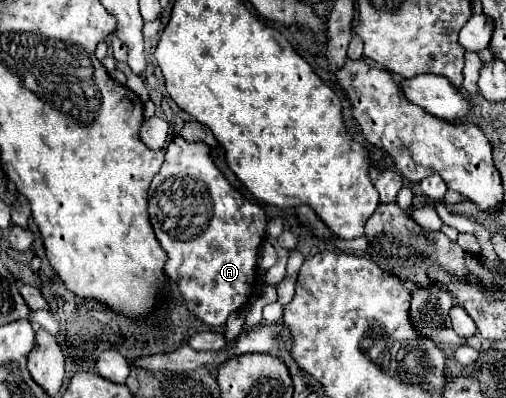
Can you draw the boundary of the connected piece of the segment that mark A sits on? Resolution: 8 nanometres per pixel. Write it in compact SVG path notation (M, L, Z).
M176 136L168 144L164 164L152 178L152 184L148 188L148 216L156 240L160 242L168 258L168 262L164 264L164 272L170 282L178 286L186 308L208 326L224 326L226 318L232 312L244 308L254 294L252 286L256 282L258 248L264 240L266 230L266 212L262 210L262 206L248 202L230 186L230 182L212 162L210 148L206 144L186 142L182 136Z

